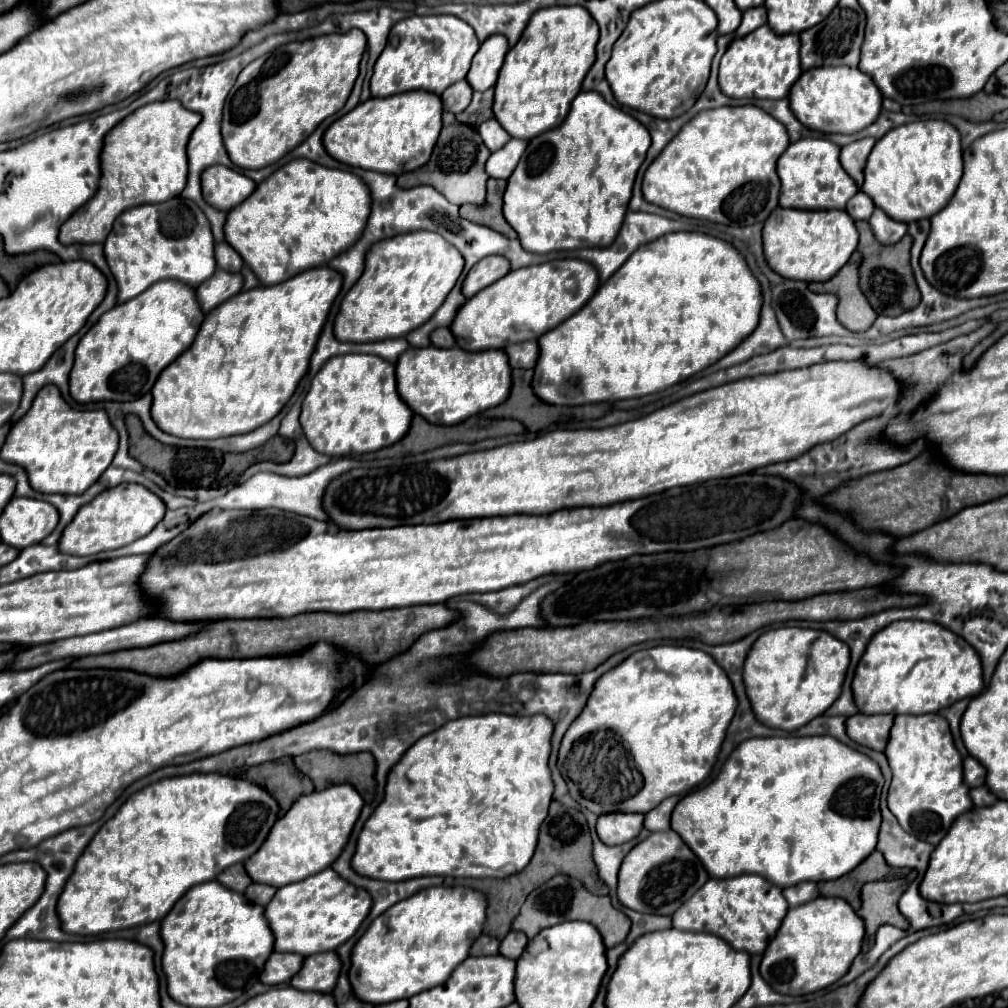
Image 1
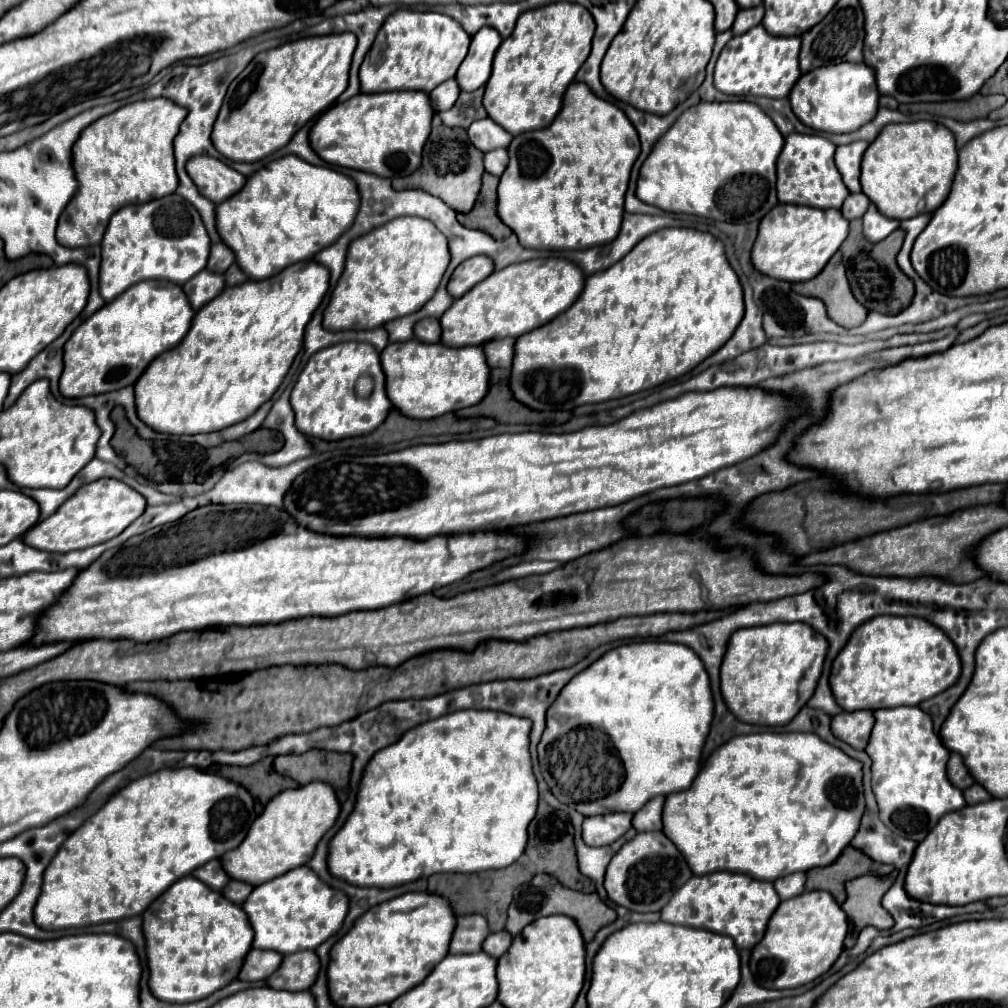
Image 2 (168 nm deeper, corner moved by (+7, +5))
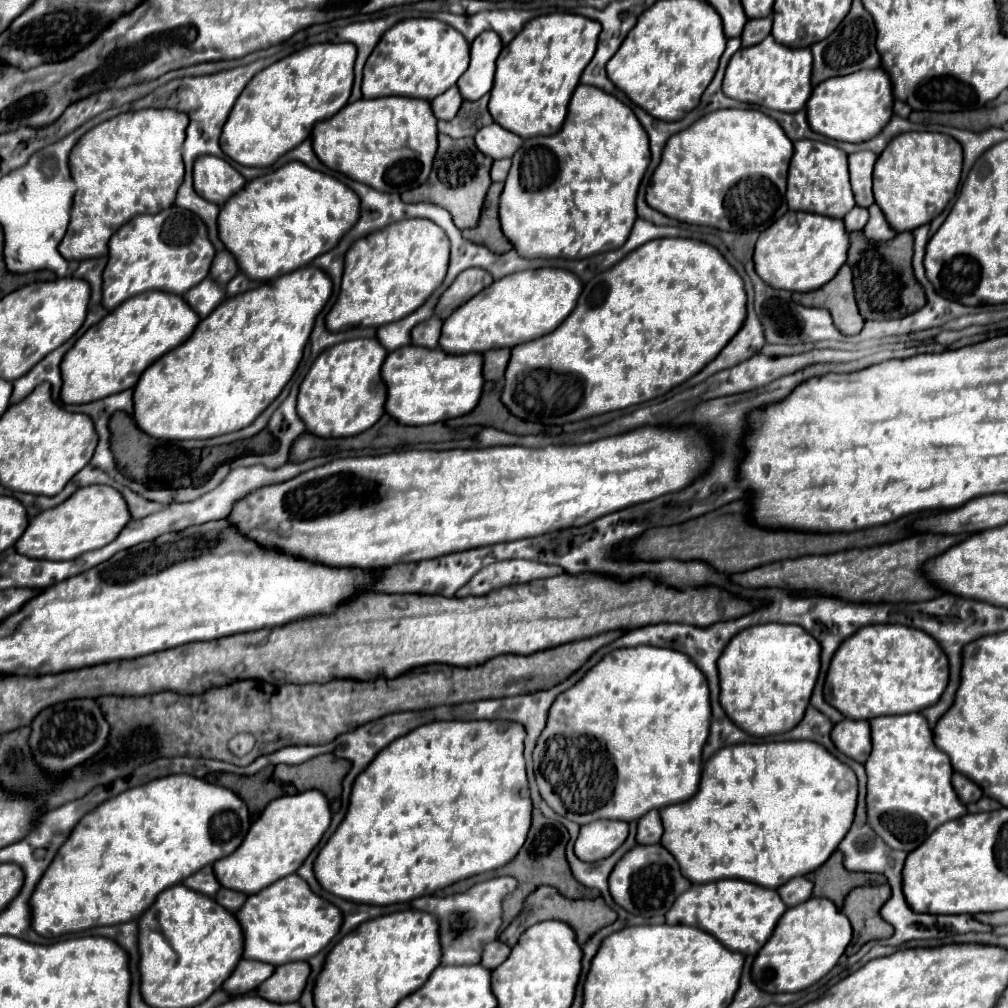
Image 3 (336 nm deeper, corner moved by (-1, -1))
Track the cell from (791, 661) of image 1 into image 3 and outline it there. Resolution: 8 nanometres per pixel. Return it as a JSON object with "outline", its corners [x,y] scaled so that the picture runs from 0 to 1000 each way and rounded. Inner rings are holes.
{"outline":[[[754,619],[732,627],[714,651],[714,698],[720,710],[746,730],[786,724],[798,710],[813,667],[813,639],[788,619]]]}

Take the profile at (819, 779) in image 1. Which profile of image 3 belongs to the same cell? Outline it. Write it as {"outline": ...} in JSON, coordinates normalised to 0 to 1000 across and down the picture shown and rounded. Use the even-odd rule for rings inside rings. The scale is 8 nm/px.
{"outline":[[[792,734],[792,736],[758,736],[758,738],[728,738],[728,740],[718,740],[714,742],[700,758],[696,764],[696,776],[694,784],[688,792],[677,796],[677,798],[667,798],[655,804],[655,812],[659,817],[659,829],[655,837],[667,845],[671,855],[675,857],[675,863],[679,865],[679,871],[683,871],[687,877],[690,875],[710,875],[716,871],[736,871],[748,877],[754,877],[758,881],[774,881],[788,869],[802,867],[815,859],[823,847],[831,841],[833,833],[839,829],[839,825],[845,819],[847,813],[847,804],[849,804],[849,792],[851,792],[851,776],[847,766],[835,758],[831,752],[827,752],[815,738],[802,736],[802,734]]]}

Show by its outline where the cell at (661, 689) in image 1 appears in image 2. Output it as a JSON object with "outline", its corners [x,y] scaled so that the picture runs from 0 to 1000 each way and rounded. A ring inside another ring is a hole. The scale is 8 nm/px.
{"outline":[[[627,637],[627,639],[619,639],[619,641],[603,645],[597,653],[587,657],[575,669],[571,669],[560,681],[560,685],[554,690],[554,694],[544,704],[542,724],[540,724],[538,734],[534,738],[534,750],[536,750],[538,768],[542,772],[542,758],[544,758],[544,766],[552,774],[552,778],[544,778],[548,788],[558,798],[571,802],[579,810],[591,810],[591,808],[603,808],[603,806],[633,806],[645,792],[649,792],[653,788],[661,790],[661,788],[677,786],[677,784],[685,782],[685,778],[688,776],[690,768],[694,766],[696,740],[698,740],[698,736],[702,732],[706,712],[708,712],[708,692],[706,692],[704,673],[702,673],[702,667],[698,665],[698,659],[694,657],[694,653],[690,653],[688,645],[683,645],[683,641],[679,641],[679,639],[667,639],[667,637]]]}

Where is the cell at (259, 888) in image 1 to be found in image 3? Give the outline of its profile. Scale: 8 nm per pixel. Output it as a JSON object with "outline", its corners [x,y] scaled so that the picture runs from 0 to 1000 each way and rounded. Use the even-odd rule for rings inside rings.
{"outline":[[[218,881],[218,885],[214,885],[214,895],[216,897],[220,897],[226,905],[230,905],[230,907],[234,907],[236,903],[238,903],[238,899],[242,897],[242,893],[244,893],[244,887],[240,887],[240,885],[234,885],[234,883],[226,883],[226,881]]]}

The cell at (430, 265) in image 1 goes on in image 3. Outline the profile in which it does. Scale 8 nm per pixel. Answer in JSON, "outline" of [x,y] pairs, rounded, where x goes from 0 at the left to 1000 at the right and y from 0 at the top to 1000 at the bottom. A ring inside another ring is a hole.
{"outline":[[[423,216],[397,218],[353,238],[343,250],[337,292],[323,313],[323,325],[327,329],[349,323],[375,325],[409,312],[438,282],[444,252],[444,234]]]}

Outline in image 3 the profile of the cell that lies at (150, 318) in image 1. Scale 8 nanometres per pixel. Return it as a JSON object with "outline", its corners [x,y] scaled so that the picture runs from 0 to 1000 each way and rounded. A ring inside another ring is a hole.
{"outline":[[[143,290],[123,298],[107,310],[97,321],[87,325],[81,335],[63,351],[60,361],[63,401],[87,401],[115,389],[133,385],[139,371],[165,349],[179,343],[196,323],[196,312],[183,300],[181,294],[165,290]]]}

